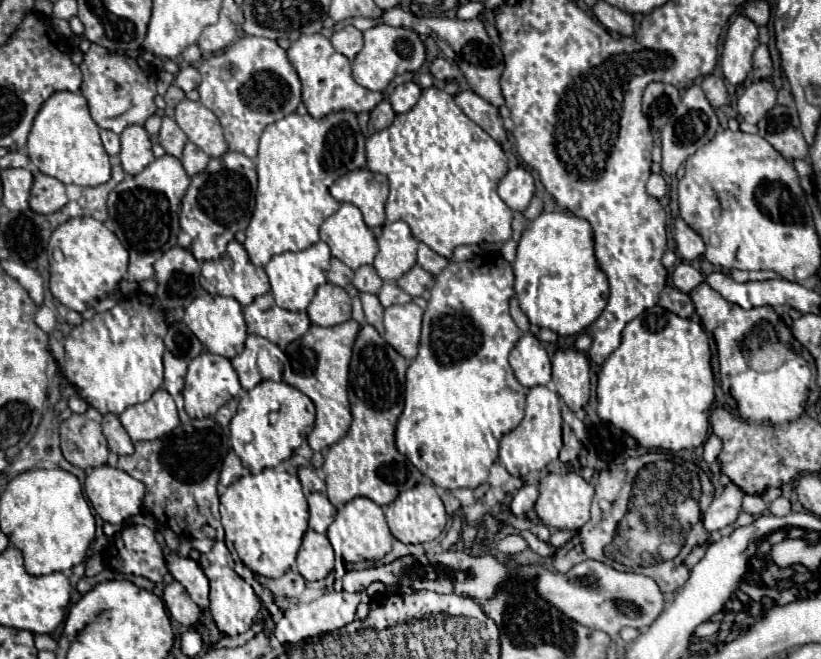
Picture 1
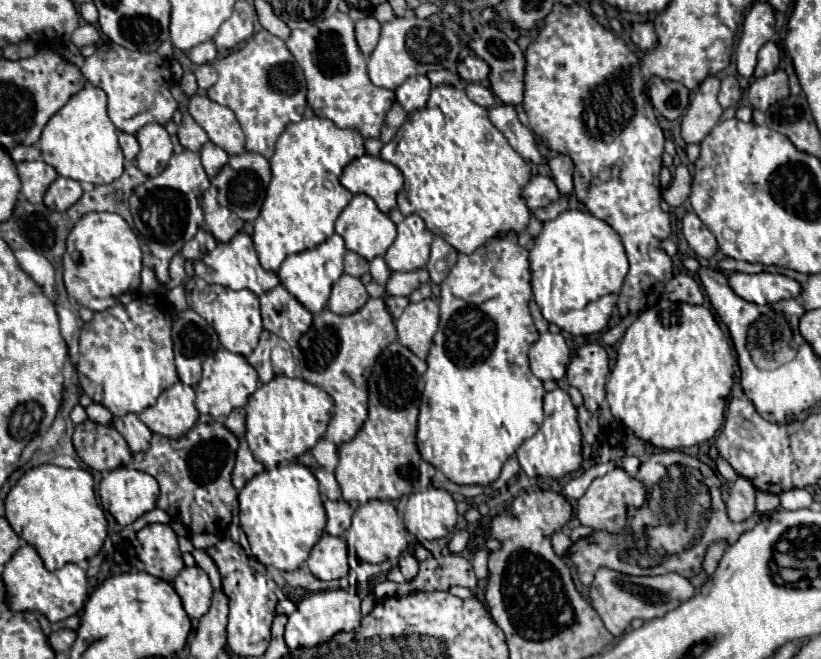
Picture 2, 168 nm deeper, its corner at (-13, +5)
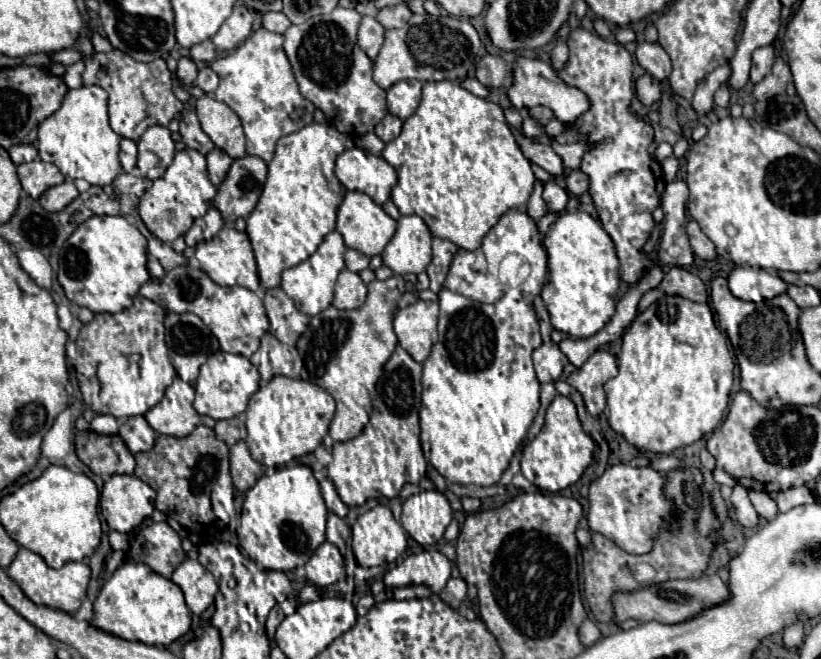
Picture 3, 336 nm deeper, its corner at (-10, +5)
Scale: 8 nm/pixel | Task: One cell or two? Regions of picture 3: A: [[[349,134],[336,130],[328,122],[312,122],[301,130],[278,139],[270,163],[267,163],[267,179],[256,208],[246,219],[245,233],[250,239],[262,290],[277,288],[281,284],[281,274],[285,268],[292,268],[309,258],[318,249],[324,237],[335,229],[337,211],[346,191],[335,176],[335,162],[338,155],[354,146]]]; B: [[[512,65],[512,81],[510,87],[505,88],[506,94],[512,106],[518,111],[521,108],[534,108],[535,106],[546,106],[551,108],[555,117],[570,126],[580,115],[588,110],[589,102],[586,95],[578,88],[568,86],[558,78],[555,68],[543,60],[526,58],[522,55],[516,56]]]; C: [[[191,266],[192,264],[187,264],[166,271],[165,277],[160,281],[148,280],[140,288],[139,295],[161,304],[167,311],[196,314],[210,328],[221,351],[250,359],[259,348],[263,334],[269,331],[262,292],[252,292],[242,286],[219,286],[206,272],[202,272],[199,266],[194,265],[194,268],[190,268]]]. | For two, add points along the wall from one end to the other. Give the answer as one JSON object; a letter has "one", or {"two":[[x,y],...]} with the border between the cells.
{"A":"one","B":"one","C":"one"}

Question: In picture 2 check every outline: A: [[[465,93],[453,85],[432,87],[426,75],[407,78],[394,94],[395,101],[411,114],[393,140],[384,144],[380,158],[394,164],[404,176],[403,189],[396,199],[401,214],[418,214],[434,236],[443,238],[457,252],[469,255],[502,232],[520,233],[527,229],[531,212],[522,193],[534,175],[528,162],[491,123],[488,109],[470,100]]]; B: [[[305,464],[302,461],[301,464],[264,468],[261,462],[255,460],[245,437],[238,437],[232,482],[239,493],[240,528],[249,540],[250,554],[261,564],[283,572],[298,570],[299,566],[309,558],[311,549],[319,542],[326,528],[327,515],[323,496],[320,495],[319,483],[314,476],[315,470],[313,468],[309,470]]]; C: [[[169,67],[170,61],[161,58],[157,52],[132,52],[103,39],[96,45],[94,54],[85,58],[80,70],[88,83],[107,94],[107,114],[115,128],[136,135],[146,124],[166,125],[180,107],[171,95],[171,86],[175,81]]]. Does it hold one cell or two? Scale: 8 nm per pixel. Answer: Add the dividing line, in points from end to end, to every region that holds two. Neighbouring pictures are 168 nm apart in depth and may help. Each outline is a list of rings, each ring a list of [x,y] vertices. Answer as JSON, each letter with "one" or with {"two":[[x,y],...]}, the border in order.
{"A":{"two":[[432,87],[428,98],[422,106],[411,112]]},"B":{"two":[[265,468],[251,477],[238,492]]},"C":"one"}

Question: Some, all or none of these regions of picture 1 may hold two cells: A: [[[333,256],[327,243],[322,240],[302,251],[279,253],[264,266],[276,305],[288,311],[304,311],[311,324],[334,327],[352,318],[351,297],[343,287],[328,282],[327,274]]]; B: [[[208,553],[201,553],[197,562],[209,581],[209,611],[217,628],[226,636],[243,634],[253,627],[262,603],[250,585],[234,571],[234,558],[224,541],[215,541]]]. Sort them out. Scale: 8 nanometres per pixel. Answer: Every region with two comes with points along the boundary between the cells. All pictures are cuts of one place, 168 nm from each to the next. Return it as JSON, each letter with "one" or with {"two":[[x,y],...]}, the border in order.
{"A":{"two":[[327,282],[323,283],[315,291],[305,311]]},"B":"one"}

